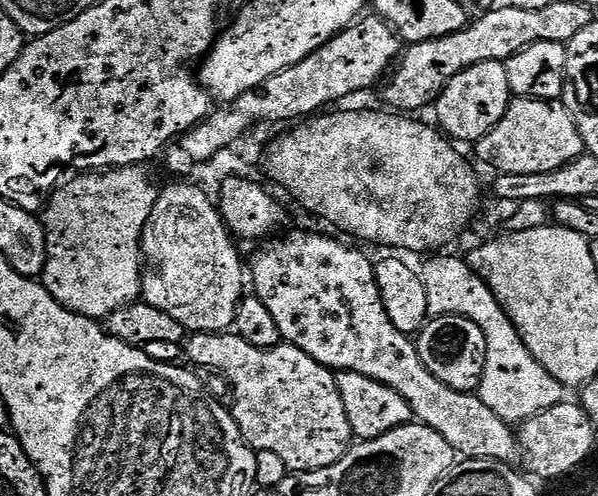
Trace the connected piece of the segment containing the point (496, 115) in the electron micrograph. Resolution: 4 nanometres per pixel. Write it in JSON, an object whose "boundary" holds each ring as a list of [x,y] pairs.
{"boundary":[[[482,62],[478,66],[470,66],[462,74],[455,76],[440,93],[435,101],[434,109],[436,108],[436,116],[440,119],[441,125],[439,124],[439,127],[453,141],[469,140],[469,142],[475,142],[483,138],[504,117],[512,99],[513,94],[510,90],[510,82],[506,78],[504,64],[501,62]]]}

